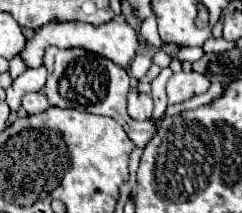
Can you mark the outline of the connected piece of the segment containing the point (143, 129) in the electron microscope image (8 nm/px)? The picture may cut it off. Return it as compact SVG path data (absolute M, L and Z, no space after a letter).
M49 47L45 51L45 67L47 67L47 83L45 95L51 105L61 109L77 109L85 113L109 115L117 123L123 125L129 139L135 143L137 149L143 149L149 139L155 135L159 121L135 121L127 113L127 91L129 91L129 75L125 69L117 67L113 61L95 55L85 49L57 49Z

